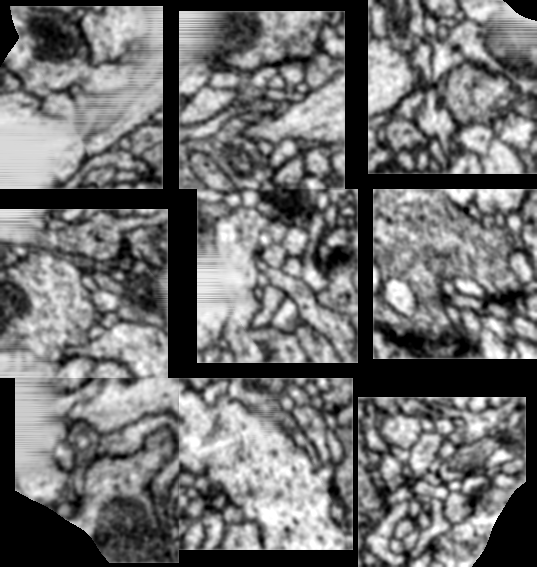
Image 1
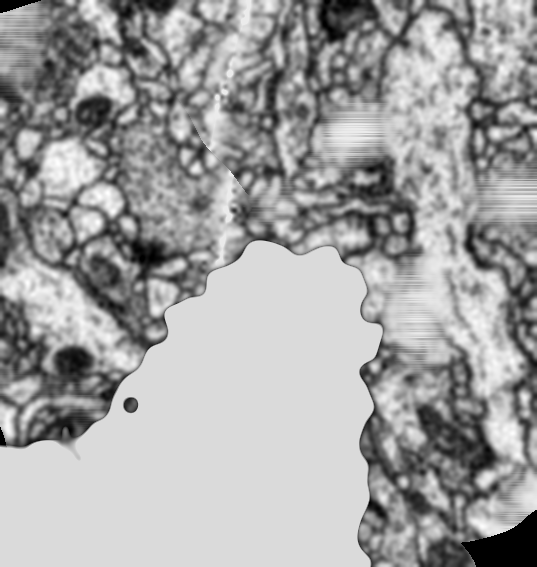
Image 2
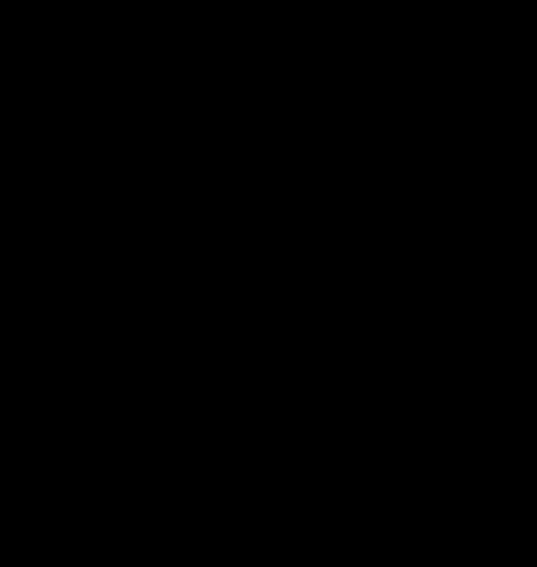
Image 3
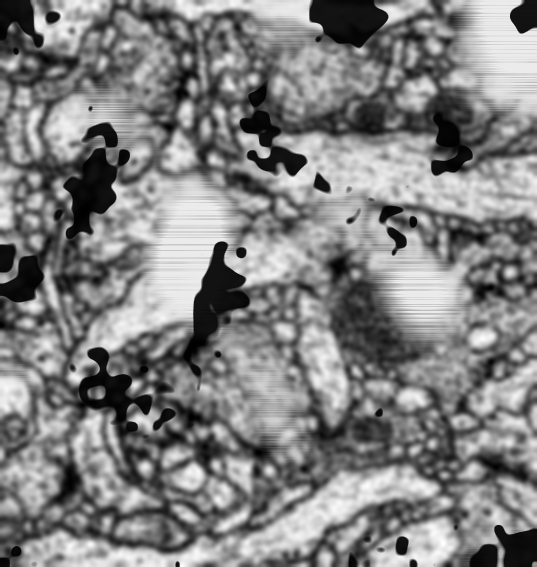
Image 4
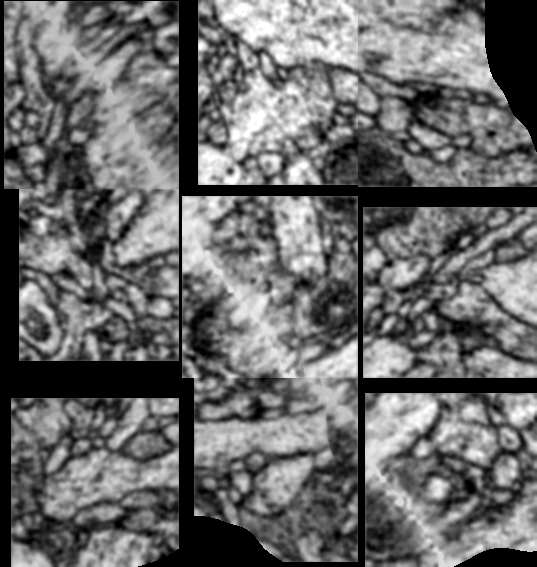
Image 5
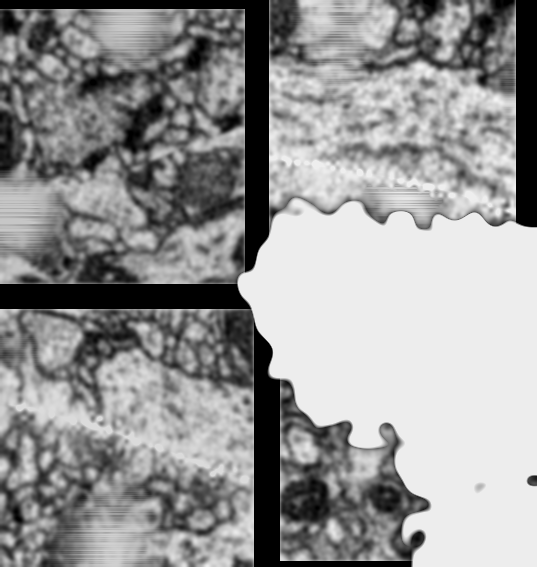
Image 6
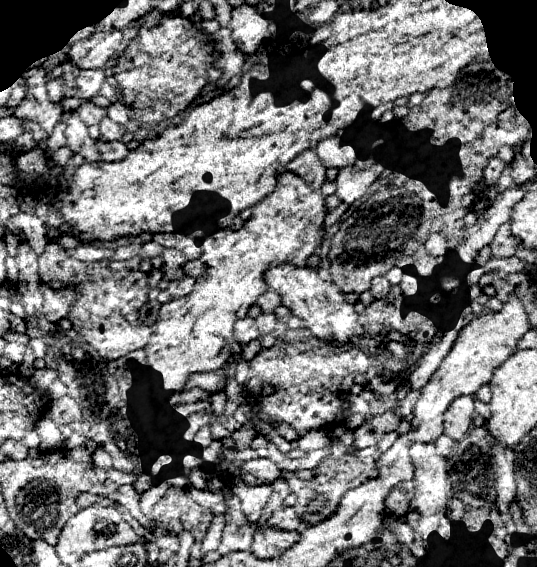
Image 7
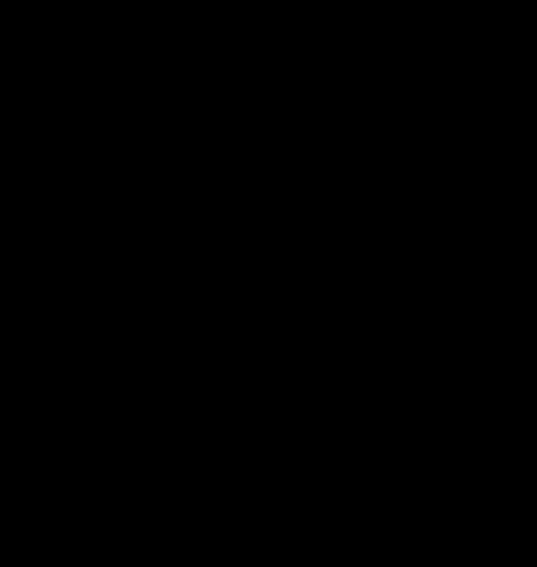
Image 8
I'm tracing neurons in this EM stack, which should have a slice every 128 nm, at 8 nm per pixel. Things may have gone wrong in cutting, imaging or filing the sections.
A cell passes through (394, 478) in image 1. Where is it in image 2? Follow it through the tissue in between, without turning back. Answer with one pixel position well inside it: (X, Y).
(295, 110)

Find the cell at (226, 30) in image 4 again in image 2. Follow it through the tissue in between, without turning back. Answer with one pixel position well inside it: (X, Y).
(519, 145)

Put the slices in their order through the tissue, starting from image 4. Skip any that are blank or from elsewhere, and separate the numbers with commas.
4, 5, 7, 6, 2, 1

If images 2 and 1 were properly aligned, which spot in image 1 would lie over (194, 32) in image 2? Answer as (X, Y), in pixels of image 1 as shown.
(484, 403)

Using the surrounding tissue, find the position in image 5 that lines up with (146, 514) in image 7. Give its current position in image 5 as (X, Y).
(77, 333)

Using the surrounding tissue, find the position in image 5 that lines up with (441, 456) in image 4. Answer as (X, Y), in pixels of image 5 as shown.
(404, 333)

